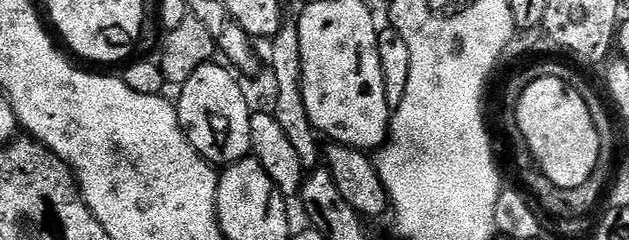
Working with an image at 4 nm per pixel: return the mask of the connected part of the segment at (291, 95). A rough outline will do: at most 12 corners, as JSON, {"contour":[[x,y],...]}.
{"contour":[[295,23],[270,39],[274,115],[305,170],[321,168],[322,144],[302,95]]}

